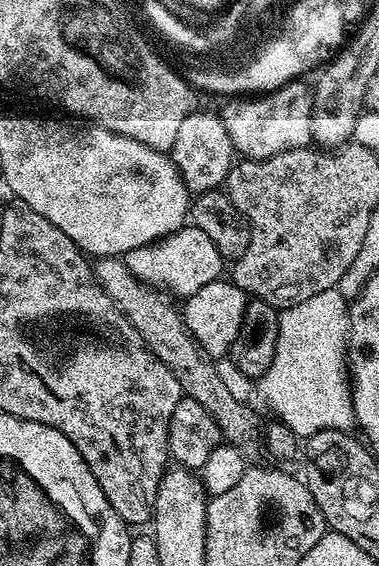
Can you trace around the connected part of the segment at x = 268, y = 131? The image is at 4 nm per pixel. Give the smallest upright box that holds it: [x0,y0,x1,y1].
[221,79,315,160]

